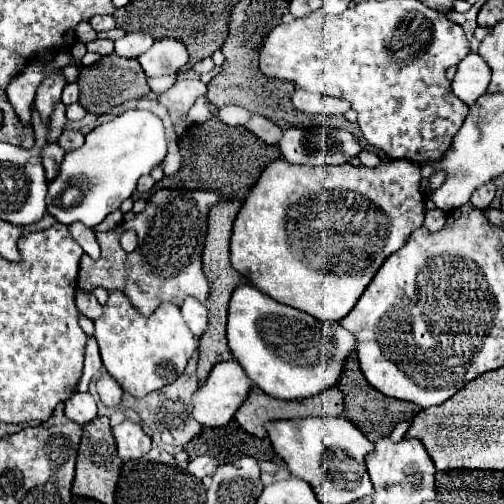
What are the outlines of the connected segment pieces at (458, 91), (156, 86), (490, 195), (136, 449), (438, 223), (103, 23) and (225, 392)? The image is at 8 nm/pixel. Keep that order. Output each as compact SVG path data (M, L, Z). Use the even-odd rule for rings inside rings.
M471 52L457 64L457 74L451 82L451 88L457 98L471 106L481 94L487 92L489 82L491 82L489 66L479 54Z
M167 74L167 76L155 76L149 78L149 86L155 94L161 94L165 90L169 90L169 86L173 86L173 82L177 80L177 74Z
M487 182L487 184L479 186L479 188L473 192L471 204L473 204L475 208L479 208L479 210L485 210L485 208L489 208L489 204L493 202L493 198L495 198L495 184L493 184L493 182Z
M123 420L113 426L113 436L117 442L117 454L121 460L137 460L145 456L151 448L151 438L143 432L143 428L131 420Z
M435 208L435 210L427 210L427 214L425 214L425 226L433 232L433 230L439 230L441 226L443 226L443 222L445 222L445 212L443 210L439 210L439 208Z
M93 16L89 20L89 24L93 26L93 30L105 32L105 30L113 30L115 28L115 18L113 16Z
M237 360L231 362L219 362L207 382L203 386L199 386L199 390L193 396L193 416L199 424L209 426L209 428L221 428L227 426L233 420L233 414L241 408L241 402L245 402L245 398L249 396L251 390L251 380L245 376L243 368L239 366Z

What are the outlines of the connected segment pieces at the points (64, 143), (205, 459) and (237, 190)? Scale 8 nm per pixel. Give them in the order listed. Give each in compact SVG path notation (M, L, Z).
M65 130L65 132L59 136L59 142L57 142L57 144L59 144L63 150L71 152L71 150L81 148L83 142L85 142L85 138L83 138L81 132L77 132L77 130Z
M197 456L187 464L187 472L193 474L195 478L205 478L205 476L213 476L217 466L219 462L213 456Z
M211 118L199 126L191 126L185 136L179 138L179 150L183 154L183 168L175 176L165 176L153 190L181 188L181 190L213 190L223 200L245 202L245 196L259 180L261 172L277 158L281 158L279 146L261 142L241 126L227 126L217 118Z

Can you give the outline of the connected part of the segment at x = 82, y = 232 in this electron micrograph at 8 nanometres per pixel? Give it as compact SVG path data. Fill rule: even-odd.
M77 222L77 224L71 224L69 226L69 232L71 232L73 240L83 248L85 254L89 254L91 258L97 258L99 256L99 244L97 244L95 232L91 228L87 228L81 222Z

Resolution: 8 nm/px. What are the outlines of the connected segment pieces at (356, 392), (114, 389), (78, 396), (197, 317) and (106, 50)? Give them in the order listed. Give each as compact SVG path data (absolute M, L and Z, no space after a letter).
M357 354L349 356L349 360L345 364L345 372L343 372L341 382L337 386L345 392L345 412L343 412L343 418L351 420L367 436L367 440L371 440L371 442L377 442L377 440L389 436L397 422L411 420L421 410L415 404L389 398L389 396L381 394L379 390L375 390L373 386L369 386L369 382L361 374L361 368L359 368L359 362L357 362Z
M105 374L103 378L99 378L99 382L97 382L97 392L99 392L101 402L103 402L107 408L119 406L123 390L121 390L121 386L119 386L109 374Z
M75 392L65 402L65 416L77 424L87 424L97 418L97 404L89 392Z
M185 298L183 306L181 306L181 314L185 318L185 322L189 324L191 332L195 336L201 336L203 330L207 328L207 308L205 304L201 304L197 298Z
M93 40L87 44L87 52L97 52L101 56L107 56L113 52L113 40Z

